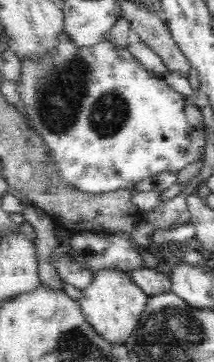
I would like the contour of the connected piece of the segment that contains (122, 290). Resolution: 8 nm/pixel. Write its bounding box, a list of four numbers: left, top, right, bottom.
[79,267,149,341]

